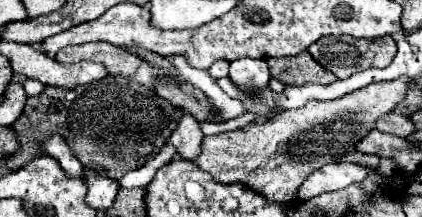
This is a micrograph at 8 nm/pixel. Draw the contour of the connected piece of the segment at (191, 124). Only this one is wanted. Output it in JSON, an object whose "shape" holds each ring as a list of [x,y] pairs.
{"shape":[[[183,115],[183,121],[179,121],[179,127],[171,135],[169,143],[177,149],[181,159],[195,161],[201,153],[201,141],[203,141],[203,131],[199,127],[199,121],[191,115]]]}

